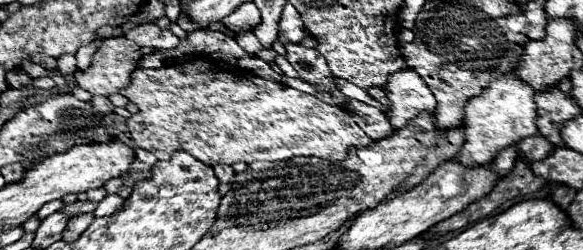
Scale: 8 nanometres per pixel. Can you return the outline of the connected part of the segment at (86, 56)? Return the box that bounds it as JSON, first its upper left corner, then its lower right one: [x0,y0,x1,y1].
[77,39,103,71]

